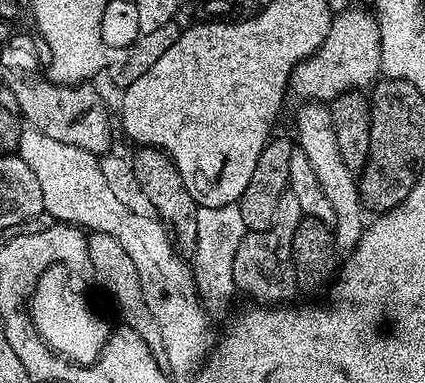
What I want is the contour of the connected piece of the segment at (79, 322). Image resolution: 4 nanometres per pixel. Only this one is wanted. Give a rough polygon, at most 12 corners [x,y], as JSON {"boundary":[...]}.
{"boundary":[[68,266],[32,290],[31,321],[78,365],[102,356],[111,326],[71,289]]}

